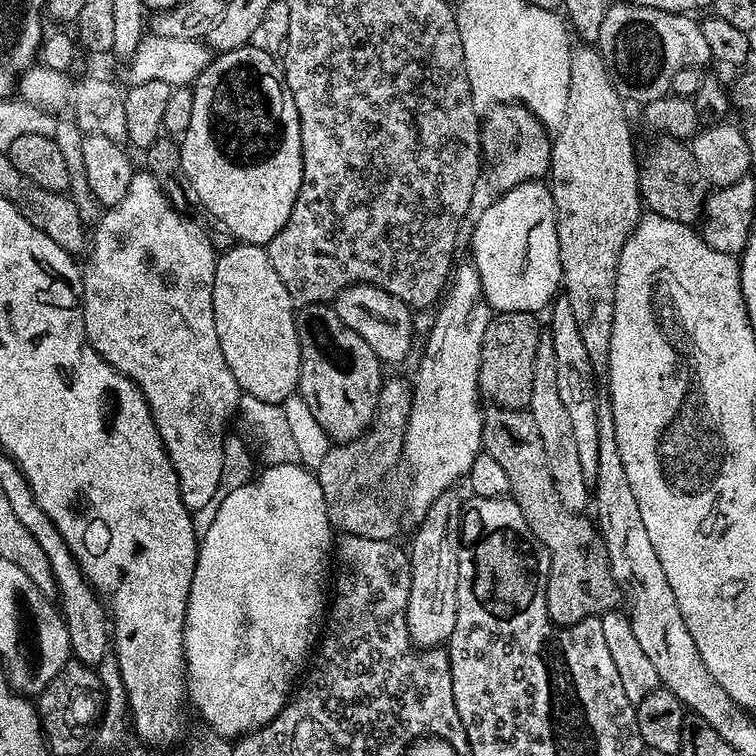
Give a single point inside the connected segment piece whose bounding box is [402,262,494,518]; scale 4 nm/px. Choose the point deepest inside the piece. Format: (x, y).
(445, 432)

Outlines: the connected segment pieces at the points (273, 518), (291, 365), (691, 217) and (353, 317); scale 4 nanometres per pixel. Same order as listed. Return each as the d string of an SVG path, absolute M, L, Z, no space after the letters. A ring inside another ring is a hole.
M280 464L268 466L265 472L249 480L246 486L238 486L238 490L223 493L218 514L214 514L214 522L210 522L210 530L202 533L196 554L196 569L188 595L188 609L184 619L184 663L186 665L186 692L190 704L200 711L200 716L209 724L211 731L219 737L239 738L256 731L268 724L284 709L290 699L290 693L297 683L296 675L300 667L308 660L308 651L313 651L322 625L326 620L326 596L324 600L324 579L330 576L330 553L334 548L334 529L328 520L324 486L319 475L309 470L304 464Z
M259 244L235 245L221 251L216 258L214 270L214 330L218 330L218 346L222 346L222 358L226 358L226 366L230 366L230 374L234 374L234 382L238 382L241 393L253 395L264 402L281 404L290 398L300 387L300 335L296 329L296 312L294 301L286 286L282 286L282 278L268 257L267 247Z
M661 135L648 148L648 153L643 153L640 169L640 195L648 212L658 212L662 216L668 216L679 224L692 224L699 221L702 216L702 205L706 199L706 179L692 157L691 147L684 148L675 136Z
M361 282L343 288L334 301L336 313L352 330L362 334L370 342L370 350L381 362L402 360L412 348L413 309L402 303L396 296L391 296L377 284Z

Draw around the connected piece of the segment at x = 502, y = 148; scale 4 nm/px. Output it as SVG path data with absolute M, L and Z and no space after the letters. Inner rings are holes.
M505 102L494 104L483 113L480 126L480 151L483 163L486 165L486 172L492 175L492 184L496 190L507 190L525 184L528 180L540 180L549 175L552 167L552 140L547 136L545 125L535 113L530 111L523 103Z

